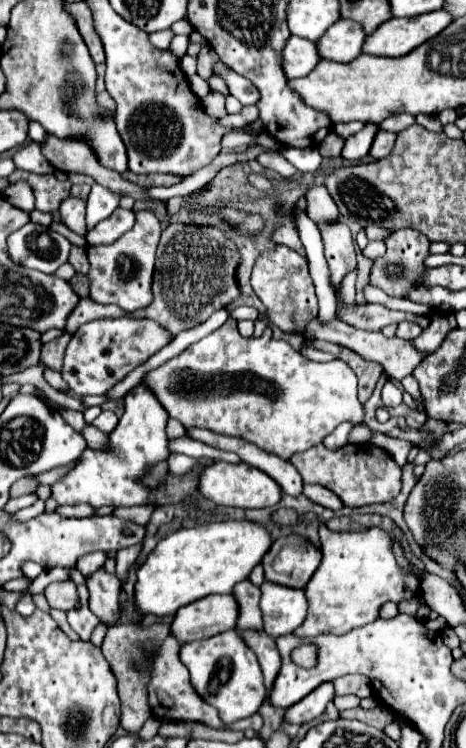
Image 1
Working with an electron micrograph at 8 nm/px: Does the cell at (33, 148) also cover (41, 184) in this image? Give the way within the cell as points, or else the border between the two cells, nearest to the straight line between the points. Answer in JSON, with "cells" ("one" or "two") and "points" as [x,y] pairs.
{"cells":"two","points":[[17,168],[38,175],[54,174]]}

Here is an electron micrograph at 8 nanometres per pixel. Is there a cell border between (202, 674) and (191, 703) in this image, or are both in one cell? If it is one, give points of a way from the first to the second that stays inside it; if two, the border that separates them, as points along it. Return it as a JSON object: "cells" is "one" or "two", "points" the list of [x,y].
{"cells":"two","points":[[181,645],[179,652],[180,661],[188,668],[191,684],[194,686],[195,692],[207,704],[215,707],[218,710],[220,719],[226,723]]}

